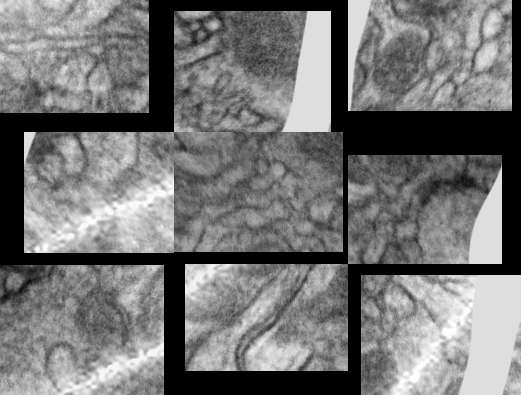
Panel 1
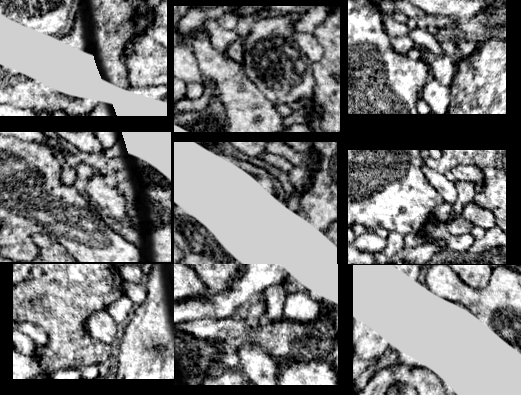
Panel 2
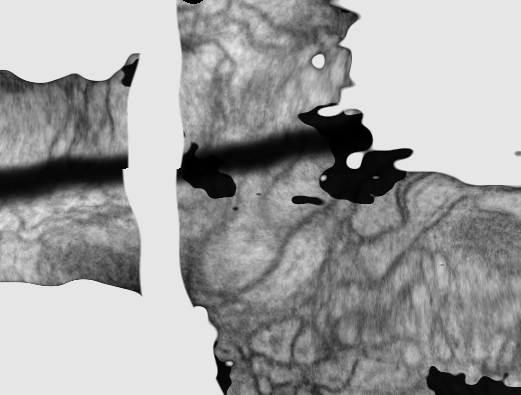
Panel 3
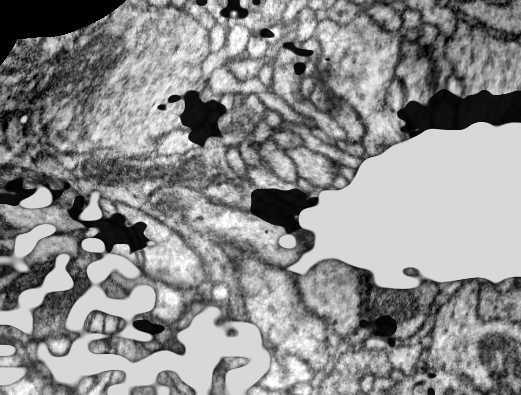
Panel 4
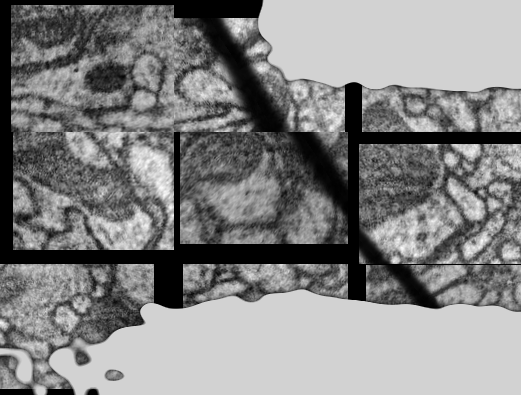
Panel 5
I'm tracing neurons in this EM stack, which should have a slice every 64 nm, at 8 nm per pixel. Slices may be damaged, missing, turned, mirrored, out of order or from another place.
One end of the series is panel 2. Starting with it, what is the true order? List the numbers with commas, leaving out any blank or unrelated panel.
2, 5, 1, 3, 4

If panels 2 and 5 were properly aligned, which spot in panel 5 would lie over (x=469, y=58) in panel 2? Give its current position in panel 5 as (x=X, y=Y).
(x=491, y=108)

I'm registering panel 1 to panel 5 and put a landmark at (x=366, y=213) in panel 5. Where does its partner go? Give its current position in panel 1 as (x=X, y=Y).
(x=280, y=77)

